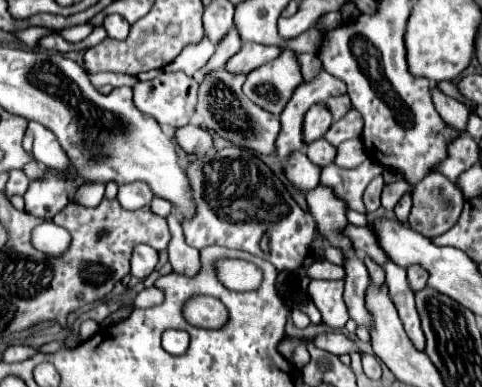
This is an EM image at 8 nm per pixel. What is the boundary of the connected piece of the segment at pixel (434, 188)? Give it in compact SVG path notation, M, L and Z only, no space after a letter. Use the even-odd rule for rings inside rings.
M431 172L413 188L413 208L409 214L409 226L427 238L439 236L439 234L447 232L451 226L455 226L455 222L459 220L459 214L463 210L463 204L465 204L465 198L463 198L459 186L455 182L451 182L449 178L445 178L443 174Z

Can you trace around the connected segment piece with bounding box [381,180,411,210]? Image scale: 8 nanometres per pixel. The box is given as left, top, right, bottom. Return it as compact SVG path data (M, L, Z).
M391 182L391 184L385 184L383 188L383 194L381 194L381 206L387 208L387 210L393 210L393 206L399 202L399 198L409 192L411 186L407 182Z

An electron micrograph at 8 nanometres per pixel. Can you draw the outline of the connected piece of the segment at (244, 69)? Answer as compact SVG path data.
M247 42L241 46L241 50L227 62L227 70L233 74L249 74L251 70L271 62L281 54L279 46L263 46L255 42Z

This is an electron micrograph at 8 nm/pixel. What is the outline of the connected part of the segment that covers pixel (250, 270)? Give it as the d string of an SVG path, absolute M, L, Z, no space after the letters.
M221 258L215 262L215 272L219 282L235 292L253 292L263 282L263 272L251 262Z

